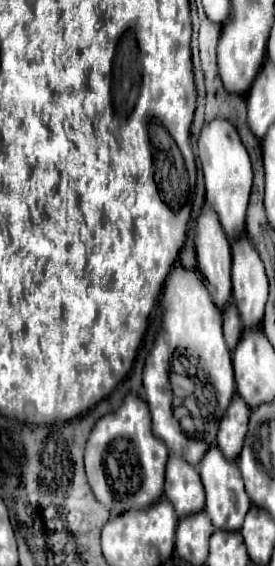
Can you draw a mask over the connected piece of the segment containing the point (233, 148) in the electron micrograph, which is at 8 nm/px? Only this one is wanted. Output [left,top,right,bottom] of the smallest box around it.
[198,119,252,239]

